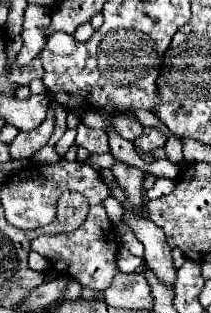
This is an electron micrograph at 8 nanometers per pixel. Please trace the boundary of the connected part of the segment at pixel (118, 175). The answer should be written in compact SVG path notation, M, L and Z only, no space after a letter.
M115 161L115 165L111 167L117 183L125 189L127 193L127 199L131 203L131 207L139 213L145 211L143 207L143 193L141 193L141 185L143 185L143 179L145 179L145 173L133 165L127 165L127 163L121 163L121 161Z

